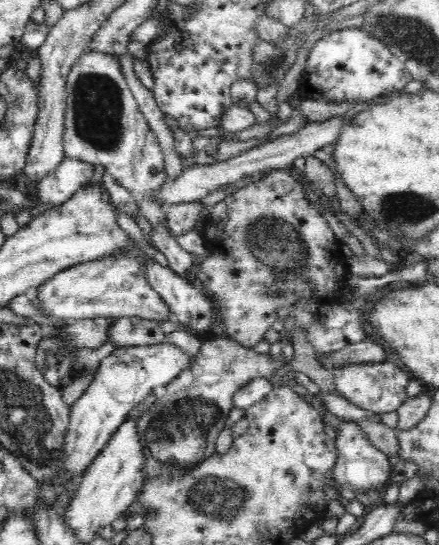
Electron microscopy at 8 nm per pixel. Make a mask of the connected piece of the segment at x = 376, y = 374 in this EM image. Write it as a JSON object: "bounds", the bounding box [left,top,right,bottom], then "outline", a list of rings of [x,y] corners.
{"bounds":[329,362,410,414],"outline":[[[373,362],[373,363],[352,363],[352,365],[340,365],[329,369],[334,375],[335,389],[350,400],[354,405],[370,410],[377,414],[397,411],[405,402],[406,385],[410,381],[409,373],[404,373],[396,363],[390,362]]]}

